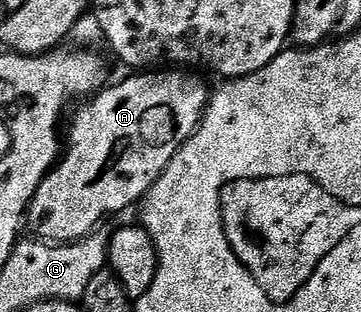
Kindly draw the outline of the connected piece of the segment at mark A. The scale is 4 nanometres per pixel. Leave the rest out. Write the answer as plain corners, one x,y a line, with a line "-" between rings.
142,71
130,76
134,77
95,93
75,115
70,125
70,146
65,146
56,167
30,201
28,221
34,224
39,238
50,243
79,241
95,232
105,217
122,213
129,205
137,206
182,145
198,130
208,104
208,89
206,93
205,83
198,78
201,76
186,71

